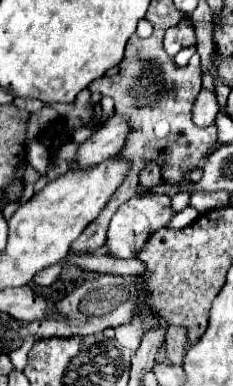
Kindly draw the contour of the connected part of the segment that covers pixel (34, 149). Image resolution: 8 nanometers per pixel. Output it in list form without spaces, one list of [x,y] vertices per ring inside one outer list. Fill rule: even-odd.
[[[36,137],[27,148],[26,160],[28,164],[37,170],[41,175],[46,175],[47,167],[50,162],[49,150],[39,142]]]

